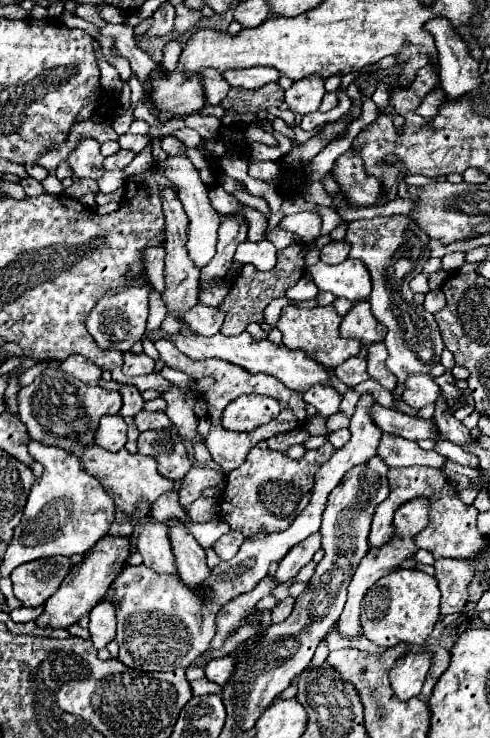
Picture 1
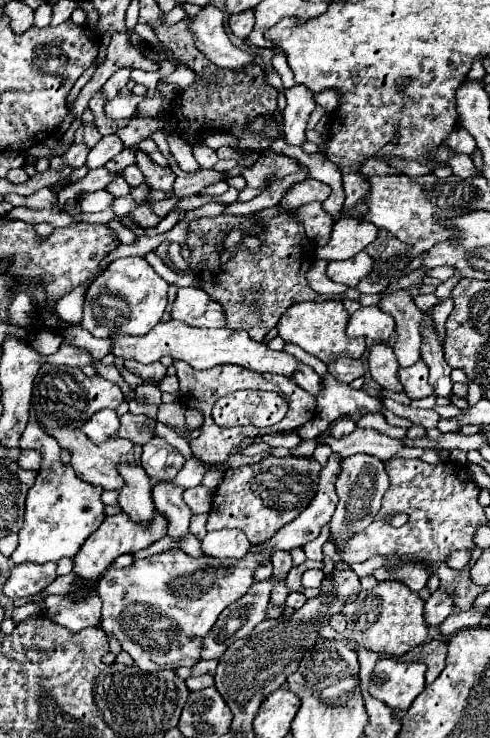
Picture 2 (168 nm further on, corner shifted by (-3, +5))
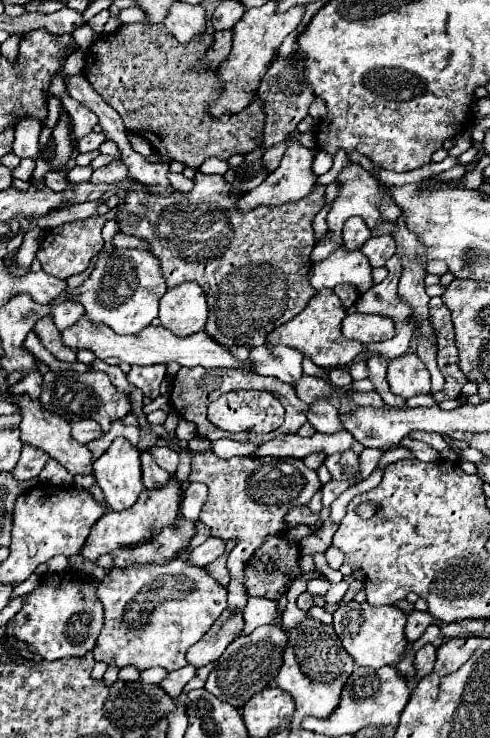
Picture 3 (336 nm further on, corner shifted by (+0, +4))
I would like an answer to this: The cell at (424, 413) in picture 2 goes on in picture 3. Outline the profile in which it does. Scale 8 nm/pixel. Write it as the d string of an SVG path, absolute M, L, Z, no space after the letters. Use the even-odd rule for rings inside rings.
M352 390L350 398L352 398L352 402L356 402L358 406L372 406L372 408L384 408L384 406L386 406L386 404L382 402L382 398L380 398L374 390L372 390L372 392L368 392L368 394L354 392L354 390Z

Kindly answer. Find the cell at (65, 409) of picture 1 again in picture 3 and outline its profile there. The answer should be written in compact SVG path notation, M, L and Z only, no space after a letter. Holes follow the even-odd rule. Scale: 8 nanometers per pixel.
M48 370L44 374L44 382L42 382L42 394L40 394L40 404L44 410L68 420L68 422L76 422L76 420L84 420L84 418L92 418L102 426L102 432L108 432L110 422L124 418L130 412L130 402L128 398L118 392L110 378L104 372L54 372Z

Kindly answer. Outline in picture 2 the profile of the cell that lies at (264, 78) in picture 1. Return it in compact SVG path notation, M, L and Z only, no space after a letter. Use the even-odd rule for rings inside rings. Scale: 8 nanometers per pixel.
M205 5L195 17L189 17L187 21L187 29L195 33L195 47L217 67L225 67L225 69L243 69L247 63L253 63L253 57L247 51L237 49L223 27L223 13L215 7L215 5Z

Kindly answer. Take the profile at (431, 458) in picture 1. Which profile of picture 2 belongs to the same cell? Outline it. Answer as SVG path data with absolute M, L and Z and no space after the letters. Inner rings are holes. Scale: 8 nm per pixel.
M359 427L341 439L335 439L331 435L319 437L317 443L329 445L331 451L339 457L349 457L355 453L367 453L367 455L373 455L381 461L391 459L401 447L405 447L399 439L391 439L391 437L387 437L375 429L359 429Z

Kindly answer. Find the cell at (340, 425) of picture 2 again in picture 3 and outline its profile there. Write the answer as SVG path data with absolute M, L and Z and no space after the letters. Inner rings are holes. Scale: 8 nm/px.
M318 400L316 404L310 406L308 422L322 434L334 434L334 432L344 430L340 412L328 400Z

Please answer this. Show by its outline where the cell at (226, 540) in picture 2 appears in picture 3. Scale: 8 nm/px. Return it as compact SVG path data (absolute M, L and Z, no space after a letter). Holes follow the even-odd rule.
M210 536L204 544L200 544L198 548L192 550L192 556L188 562L194 566L206 566L206 564L214 562L218 556L222 556L224 550L226 550L226 542L222 542L216 536Z

